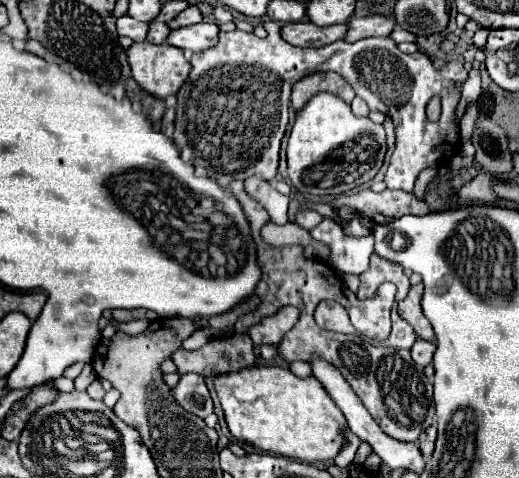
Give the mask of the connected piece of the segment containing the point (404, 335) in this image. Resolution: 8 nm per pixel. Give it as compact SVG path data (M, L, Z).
M392 309L392 333L386 341L376 343L376 345L386 345L386 347L394 347L394 349L410 349L416 341L416 333L412 329L412 325L408 325L398 313L396 309Z

